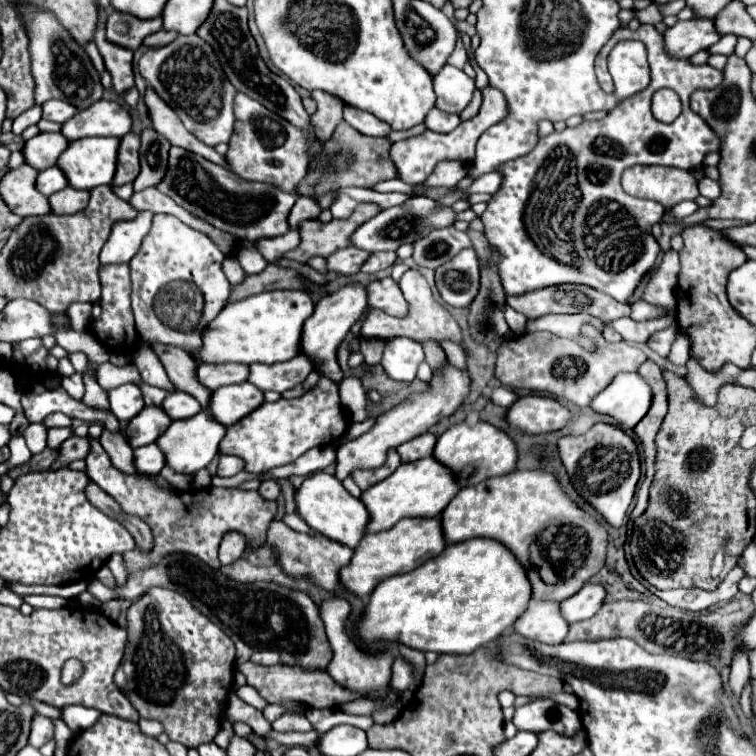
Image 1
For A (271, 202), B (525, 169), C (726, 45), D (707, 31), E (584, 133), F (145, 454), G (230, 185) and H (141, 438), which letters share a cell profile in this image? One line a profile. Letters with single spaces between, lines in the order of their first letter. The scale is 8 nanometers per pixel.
A G
B E
C
D
F
H

